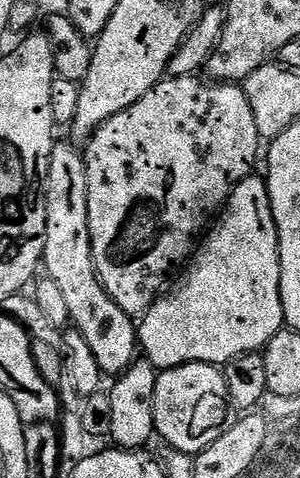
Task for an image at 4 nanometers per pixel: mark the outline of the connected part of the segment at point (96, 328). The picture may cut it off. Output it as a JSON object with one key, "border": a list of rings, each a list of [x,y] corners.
{"border":[[[54,142],[53,152],[49,158],[49,168],[45,178],[45,208],[47,209],[47,233],[45,234],[45,258],[43,260],[44,274],[63,292],[67,300],[67,313],[72,326],[87,341],[91,353],[95,353],[95,361],[99,361],[99,369],[106,376],[116,377],[126,371],[139,358],[139,327],[134,316],[123,313],[115,301],[103,289],[93,264],[91,253],[91,233],[87,217],[87,169],[80,150],[72,147],[72,142]]]}

